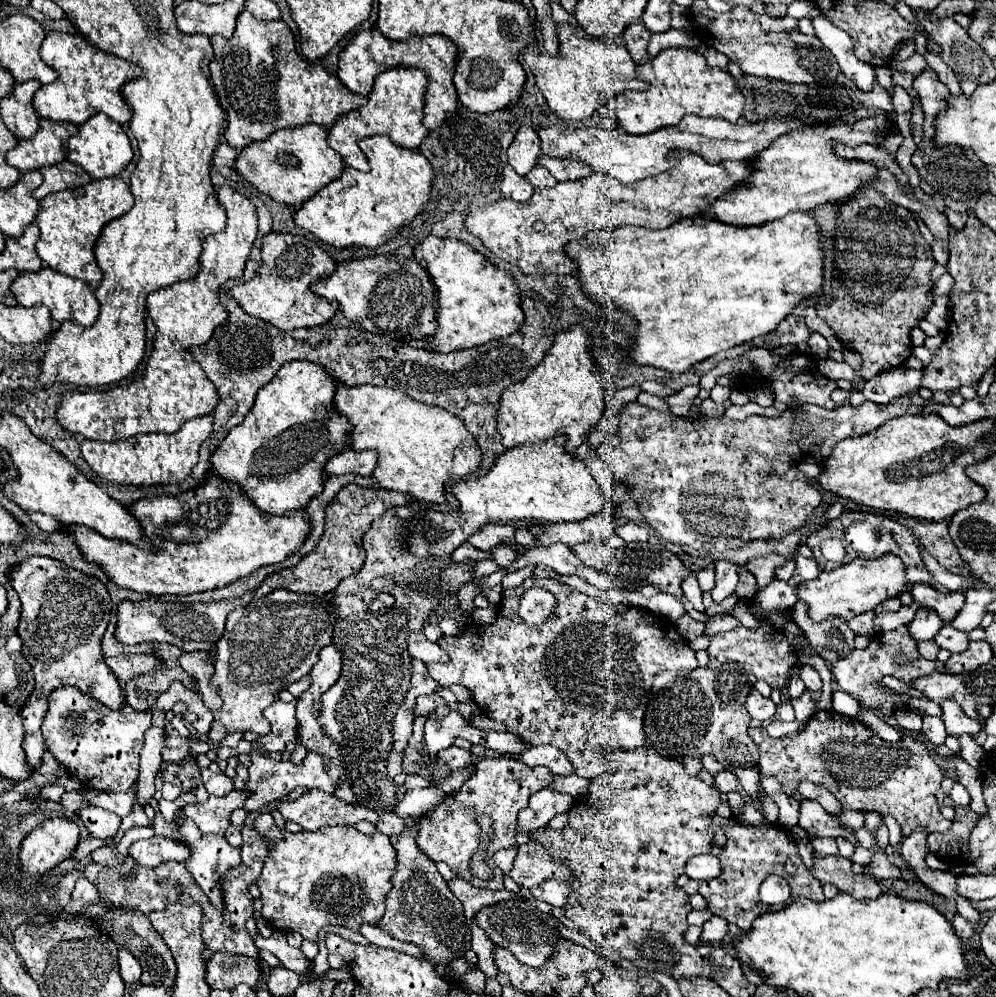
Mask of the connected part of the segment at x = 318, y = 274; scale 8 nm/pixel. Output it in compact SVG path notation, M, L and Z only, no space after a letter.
M269 232L263 238L263 264L249 282L243 282L229 290L229 296L235 298L245 312L267 320L283 330L311 328L329 322L339 310L337 302L329 302L309 290L311 282L327 278L335 272L335 260L321 248L317 242L295 236L289 232Z

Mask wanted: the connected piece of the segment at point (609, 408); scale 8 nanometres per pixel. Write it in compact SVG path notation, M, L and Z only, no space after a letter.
M639 385L630 386L621 390L616 391L613 395L606 398L606 407L603 417L610 418L616 415L620 408L632 401L637 399L638 394L641 392Z

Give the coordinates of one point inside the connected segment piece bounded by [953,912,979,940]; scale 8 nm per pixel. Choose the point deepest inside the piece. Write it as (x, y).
(965, 929)

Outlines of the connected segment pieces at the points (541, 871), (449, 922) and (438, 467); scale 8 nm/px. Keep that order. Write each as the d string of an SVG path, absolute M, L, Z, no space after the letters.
M527 842L519 846L513 870L509 876L525 888L539 886L545 880L557 880L557 882L571 882L573 872L569 870L565 860L553 858L549 854L549 848L545 848L541 842Z
M405 816L405 830L393 836L397 850L397 874L393 876L393 890L387 896L387 910L379 926L399 940L413 942L423 948L425 956L435 964L447 964L453 958L461 958L471 950L471 930L463 916L463 904L453 896L447 880L437 872L433 860L417 848L413 828L417 828L417 816Z
M339 384L337 394L335 394L335 406L355 426L349 438L353 450L377 450L379 452L379 462L377 462L373 476L377 484L385 490L403 492L415 500L441 504L445 502L445 482L447 480L465 478L481 466L481 448L477 446L477 440L465 428L465 424L457 416L447 412L445 408L425 406L393 388L381 388L381 386L369 386L369 384L365 386Z

